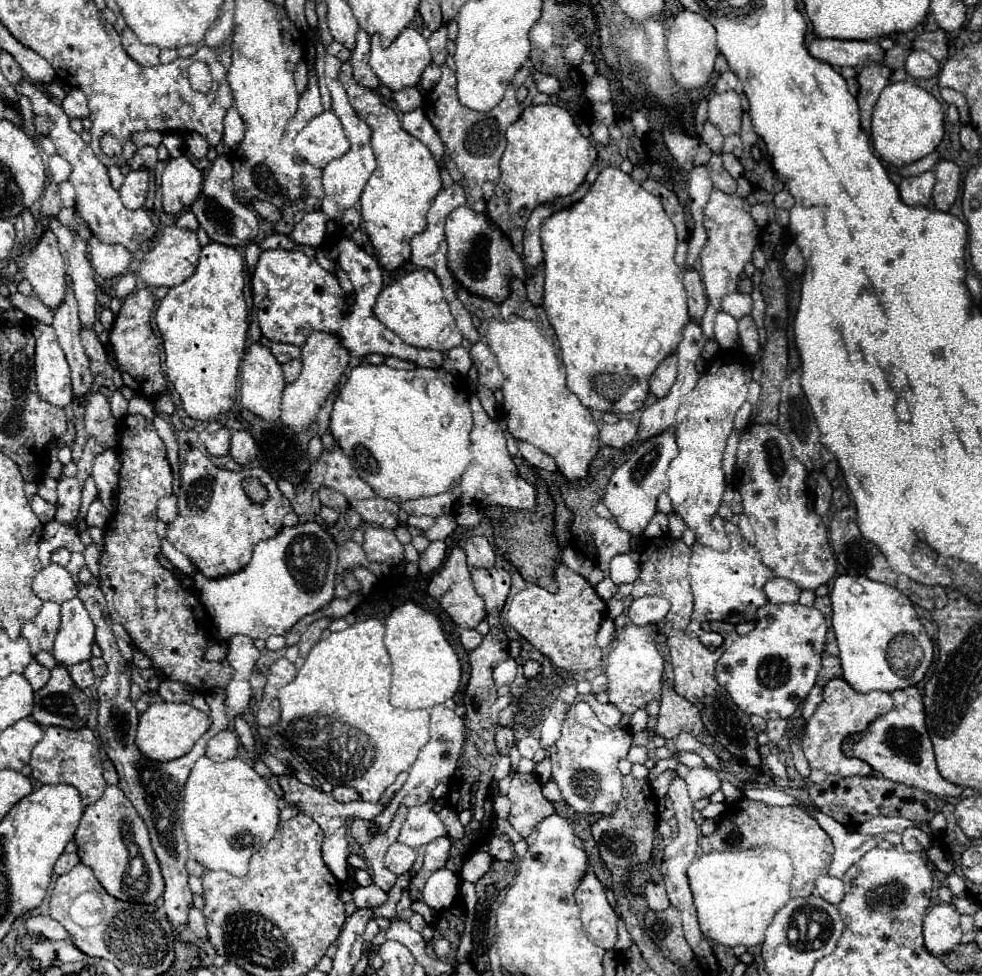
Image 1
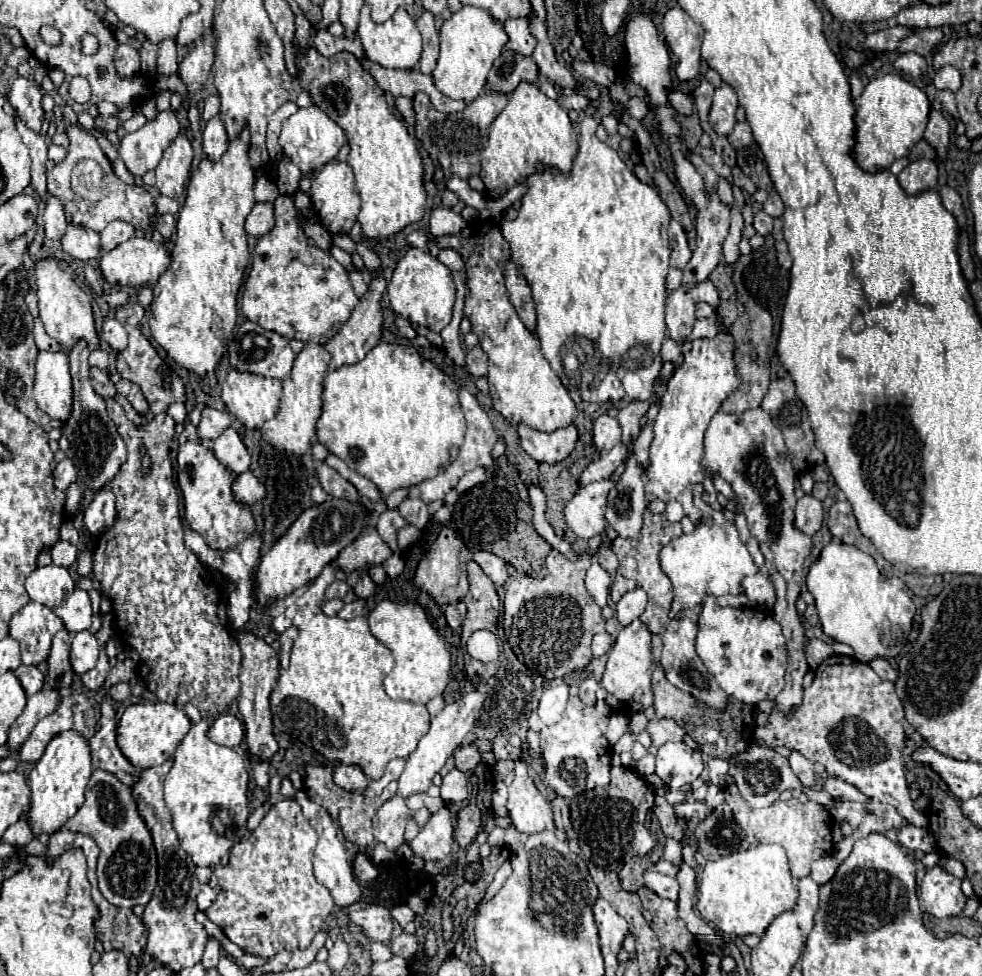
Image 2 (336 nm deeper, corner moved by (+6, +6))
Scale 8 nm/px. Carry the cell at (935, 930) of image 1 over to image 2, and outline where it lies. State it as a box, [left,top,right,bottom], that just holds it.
[920,865,966,917]

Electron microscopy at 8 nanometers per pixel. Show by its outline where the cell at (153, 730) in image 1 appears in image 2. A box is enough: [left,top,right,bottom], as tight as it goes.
[116,703,190,769]

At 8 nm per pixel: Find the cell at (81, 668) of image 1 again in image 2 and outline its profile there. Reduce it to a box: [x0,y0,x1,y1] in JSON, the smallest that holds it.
[70,631,100,675]

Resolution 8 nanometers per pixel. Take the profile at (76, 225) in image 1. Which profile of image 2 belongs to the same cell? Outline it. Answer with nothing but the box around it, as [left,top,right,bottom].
[62,223,100,261]

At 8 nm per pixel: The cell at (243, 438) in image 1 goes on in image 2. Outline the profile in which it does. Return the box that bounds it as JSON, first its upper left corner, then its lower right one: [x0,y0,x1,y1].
[212,427,250,473]

